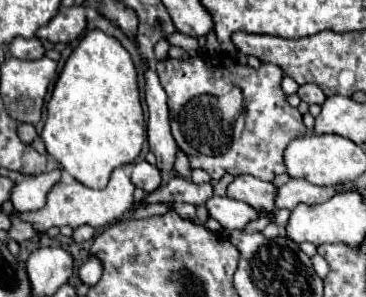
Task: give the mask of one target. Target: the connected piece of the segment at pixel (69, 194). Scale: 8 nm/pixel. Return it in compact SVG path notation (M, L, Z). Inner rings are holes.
M118 167L112 171L112 177L104 189L90 189L78 181L72 181L72 183L58 181L48 191L44 209L36 213L18 213L18 215L20 219L30 221L40 231L46 231L50 227L64 227L64 225L70 225L72 229L80 225L92 225L98 229L98 227L106 227L120 221L126 213L132 211L132 207L134 207L134 183L124 173L124 169Z

